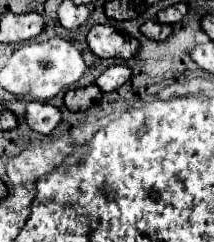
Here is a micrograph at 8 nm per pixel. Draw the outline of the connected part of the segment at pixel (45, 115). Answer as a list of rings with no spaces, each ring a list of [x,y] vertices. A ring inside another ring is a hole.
[[[29,102],[25,116],[27,116],[27,124],[41,134],[49,134],[61,122],[59,108],[47,102]]]

